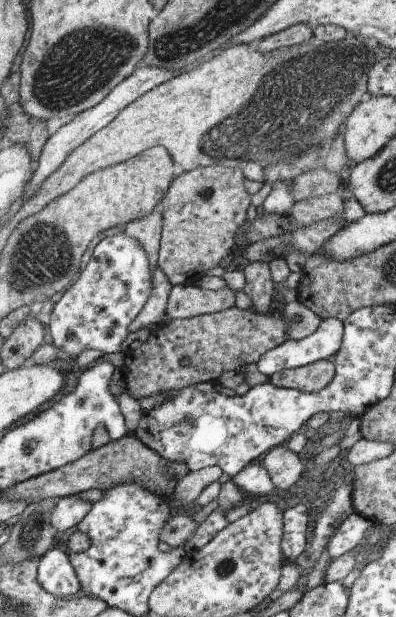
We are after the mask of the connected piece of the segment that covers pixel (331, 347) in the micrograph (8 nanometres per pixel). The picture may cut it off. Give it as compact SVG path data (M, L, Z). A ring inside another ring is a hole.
M321 319L316 332L304 340L287 340L269 350L257 362L258 370L271 377L280 370L290 370L334 356L343 340L343 321Z

